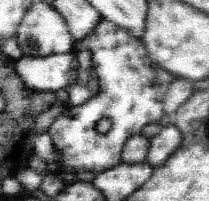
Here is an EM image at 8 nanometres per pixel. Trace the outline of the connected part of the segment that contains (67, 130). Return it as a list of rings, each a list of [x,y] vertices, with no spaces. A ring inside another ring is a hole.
[[[100,17],[99,25],[82,45],[77,44],[74,45],[74,54],[80,46],[91,50],[90,65],[96,71],[98,93],[90,96],[82,105],[68,106],[65,112],[55,117],[47,132],[53,141],[54,159],[57,160],[56,172],[90,171],[95,175],[120,164],[120,155],[126,140],[140,134],[148,123],[160,121],[163,115],[162,100],[176,77],[150,59],[141,39],[130,36],[124,29],[103,17]],[[104,117],[108,117],[112,125],[107,133],[100,134],[96,131],[96,123]]]

